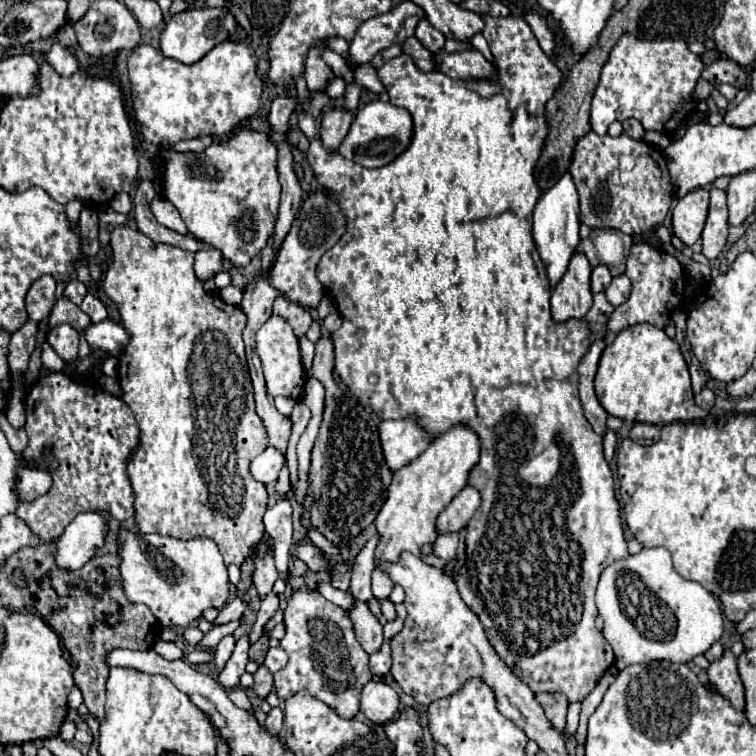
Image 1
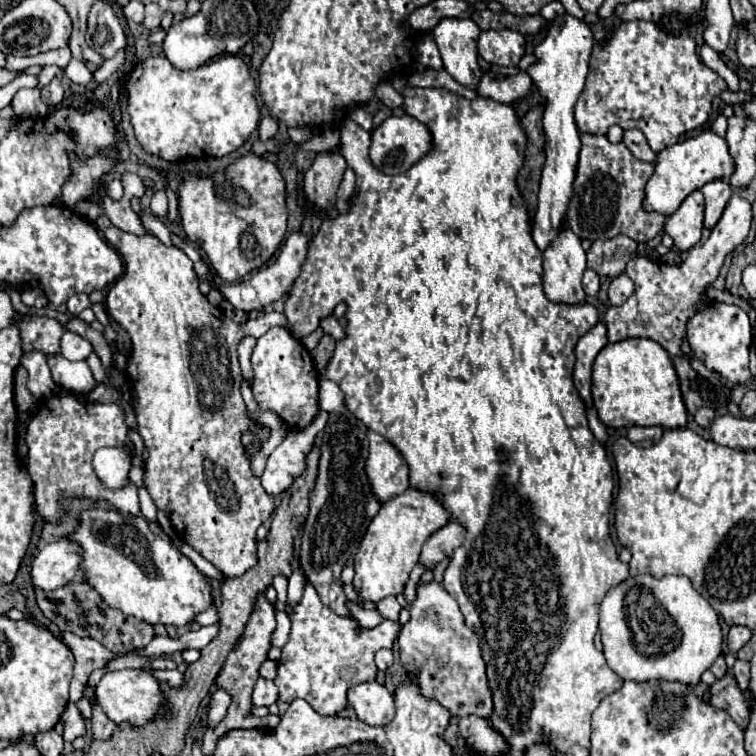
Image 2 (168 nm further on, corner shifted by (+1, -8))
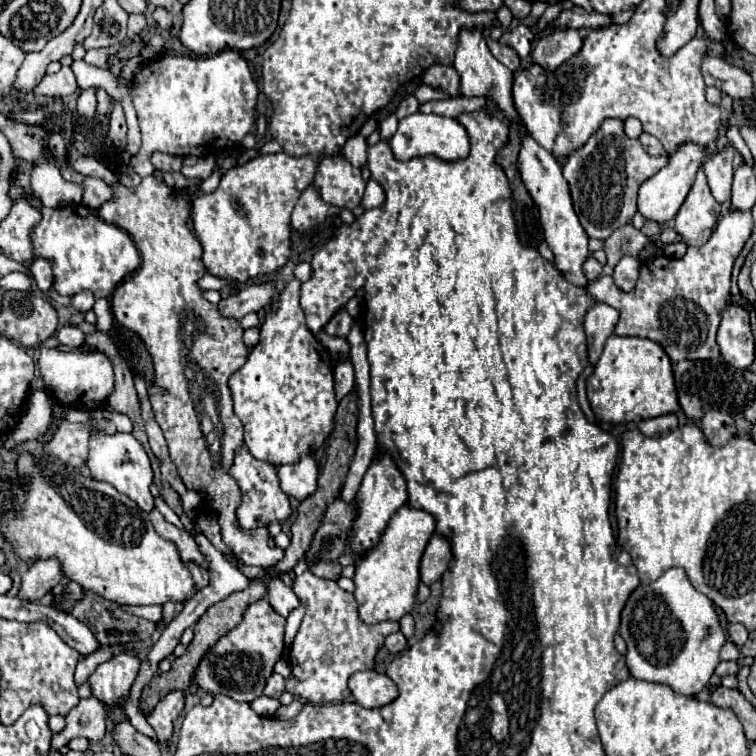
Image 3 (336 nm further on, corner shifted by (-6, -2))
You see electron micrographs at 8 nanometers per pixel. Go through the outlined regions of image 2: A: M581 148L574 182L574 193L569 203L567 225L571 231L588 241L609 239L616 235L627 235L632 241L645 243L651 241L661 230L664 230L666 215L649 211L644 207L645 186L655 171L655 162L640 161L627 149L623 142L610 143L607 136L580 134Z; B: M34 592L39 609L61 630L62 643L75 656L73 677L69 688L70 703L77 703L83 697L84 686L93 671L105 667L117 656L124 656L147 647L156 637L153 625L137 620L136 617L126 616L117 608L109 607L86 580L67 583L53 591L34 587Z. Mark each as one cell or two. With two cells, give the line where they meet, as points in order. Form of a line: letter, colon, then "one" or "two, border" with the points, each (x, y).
A: one
B: two, border (62, 632), (69, 631), (78, 636), (94, 638), (117, 655)

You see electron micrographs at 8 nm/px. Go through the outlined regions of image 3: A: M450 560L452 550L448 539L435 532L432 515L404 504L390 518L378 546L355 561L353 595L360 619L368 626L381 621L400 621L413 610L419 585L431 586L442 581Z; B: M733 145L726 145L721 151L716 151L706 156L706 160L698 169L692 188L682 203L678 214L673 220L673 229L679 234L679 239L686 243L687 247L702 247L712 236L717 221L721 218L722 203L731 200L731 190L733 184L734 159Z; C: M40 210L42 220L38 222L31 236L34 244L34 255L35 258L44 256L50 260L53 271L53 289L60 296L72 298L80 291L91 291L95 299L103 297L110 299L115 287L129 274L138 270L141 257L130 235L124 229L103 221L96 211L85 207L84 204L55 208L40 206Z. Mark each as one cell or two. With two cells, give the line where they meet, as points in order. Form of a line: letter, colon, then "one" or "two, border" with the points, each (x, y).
A: two, border (434, 531), (420, 556), (419, 580), (421, 582)
B: two, border (701, 167), (711, 194), (721, 204)
C: one

